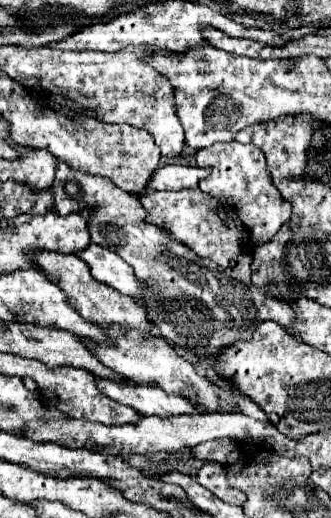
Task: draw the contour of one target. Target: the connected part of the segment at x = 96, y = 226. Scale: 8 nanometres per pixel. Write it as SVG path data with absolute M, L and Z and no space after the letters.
M59 163L51 191L53 213L57 215L93 209L89 229L93 243L103 245L105 241L105 247L133 267L137 279L147 281L147 293L137 301L147 307L149 319L159 327L161 335L175 345L183 345L193 349L195 355L207 357L207 353L217 353L231 341L249 339L257 327L255 323L271 319L291 331L297 321L291 305L265 297L251 285L249 255L241 255L229 267L219 267L213 261L197 257L189 247L167 237L163 229L145 223L145 209L139 199L121 191L111 181L73 171L65 163Z

